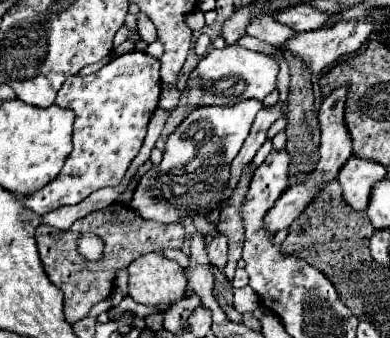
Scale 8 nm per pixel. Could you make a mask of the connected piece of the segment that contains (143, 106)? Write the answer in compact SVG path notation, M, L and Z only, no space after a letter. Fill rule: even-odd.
M136 50L114 58L112 62L108 62L96 74L70 76L62 84L62 88L58 90L58 96L56 96L54 104L60 106L60 108L70 108L76 114L74 138L72 138L74 150L66 158L62 174L54 182L50 182L50 186L46 186L46 188L34 192L32 196L28 196L28 208L34 210L36 214L48 214L48 212L52 212L60 206L78 204L86 196L90 196L92 192L96 192L104 186L118 186L122 182L130 162L136 158L136 154L142 148L148 122L150 122L154 110L158 108L160 84L162 84L160 82L160 62L156 58L148 56L146 52L136 52Z

